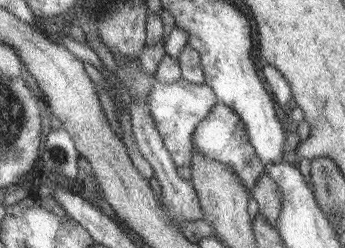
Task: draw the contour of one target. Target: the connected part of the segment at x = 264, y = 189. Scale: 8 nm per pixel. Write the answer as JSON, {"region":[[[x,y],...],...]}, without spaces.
{"region":[[[267,172],[261,174],[261,178],[257,180],[257,185],[251,189],[251,197],[259,205],[258,215],[273,228],[277,228],[277,219],[281,213],[281,190]]]}

